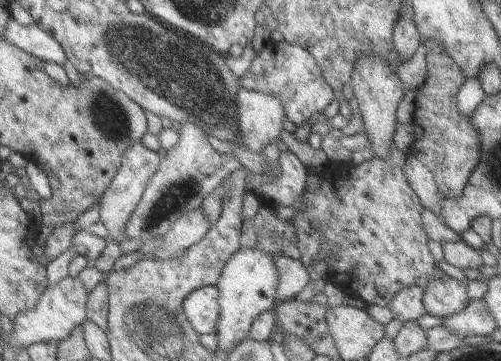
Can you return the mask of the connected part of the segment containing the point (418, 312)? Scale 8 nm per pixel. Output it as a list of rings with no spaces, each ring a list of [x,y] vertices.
[[[407,285],[391,297],[389,311],[393,313],[393,318],[400,322],[415,320],[425,314],[425,307],[421,303],[422,297],[422,285]]]

